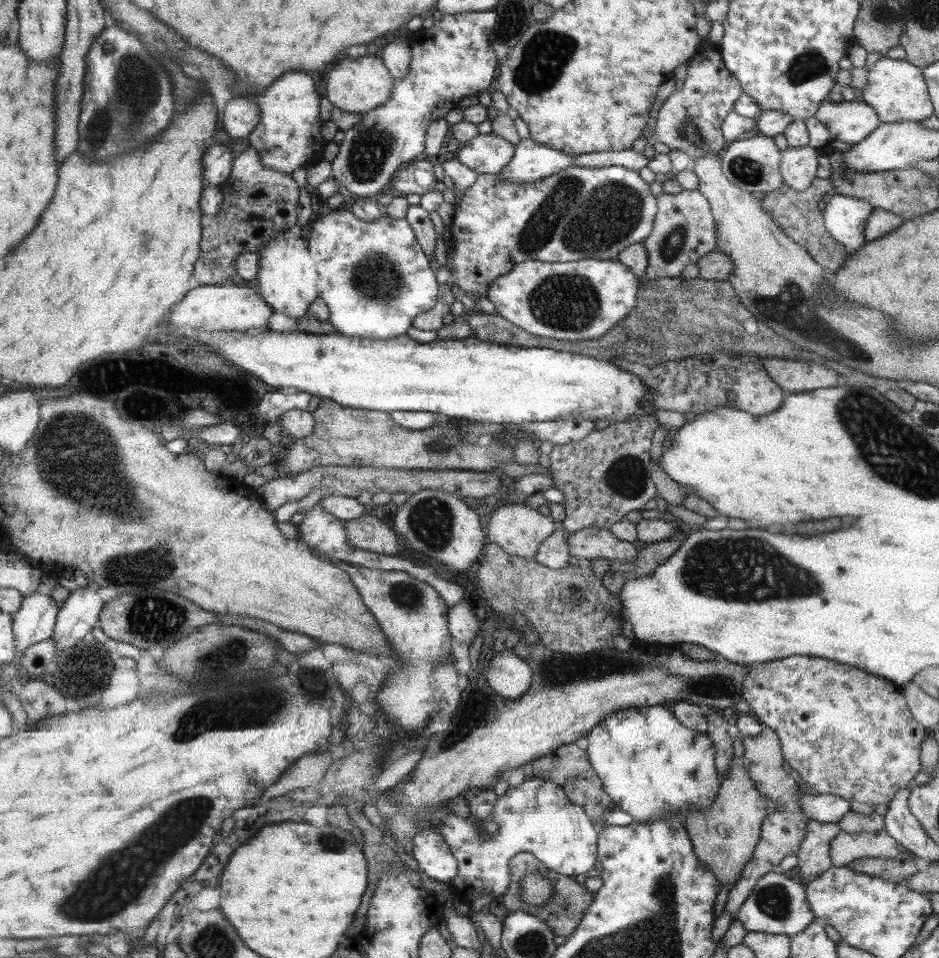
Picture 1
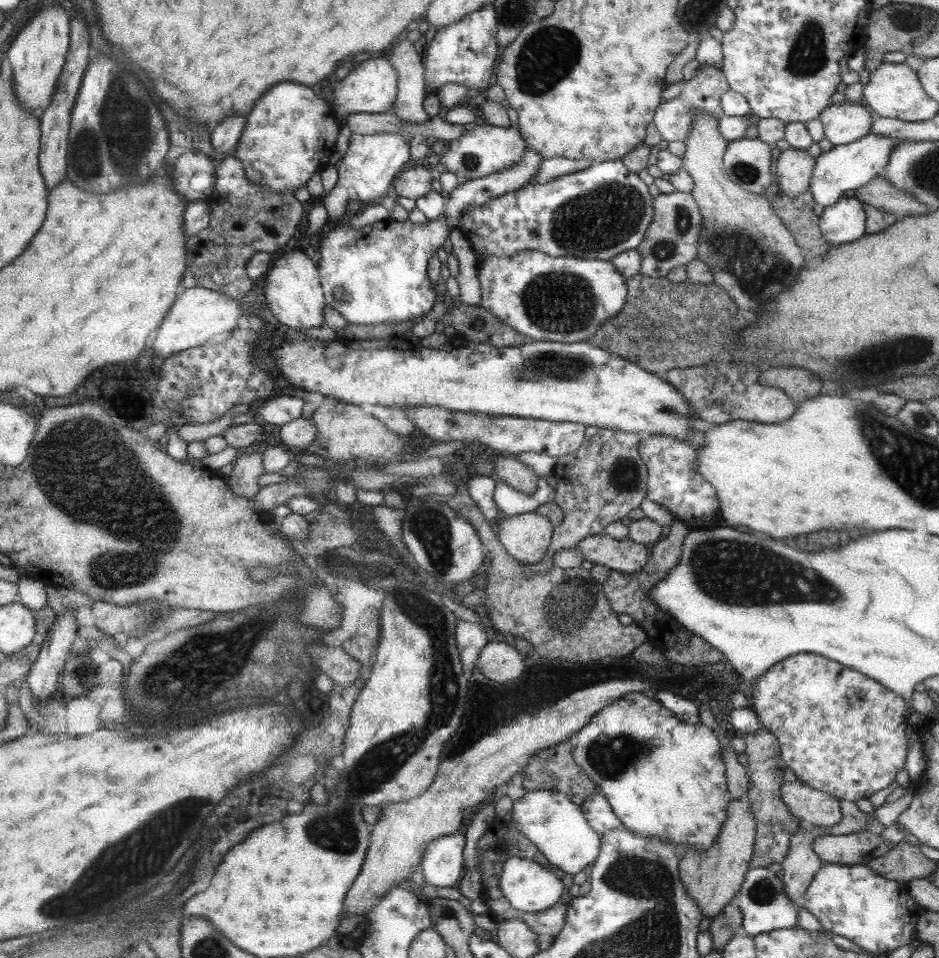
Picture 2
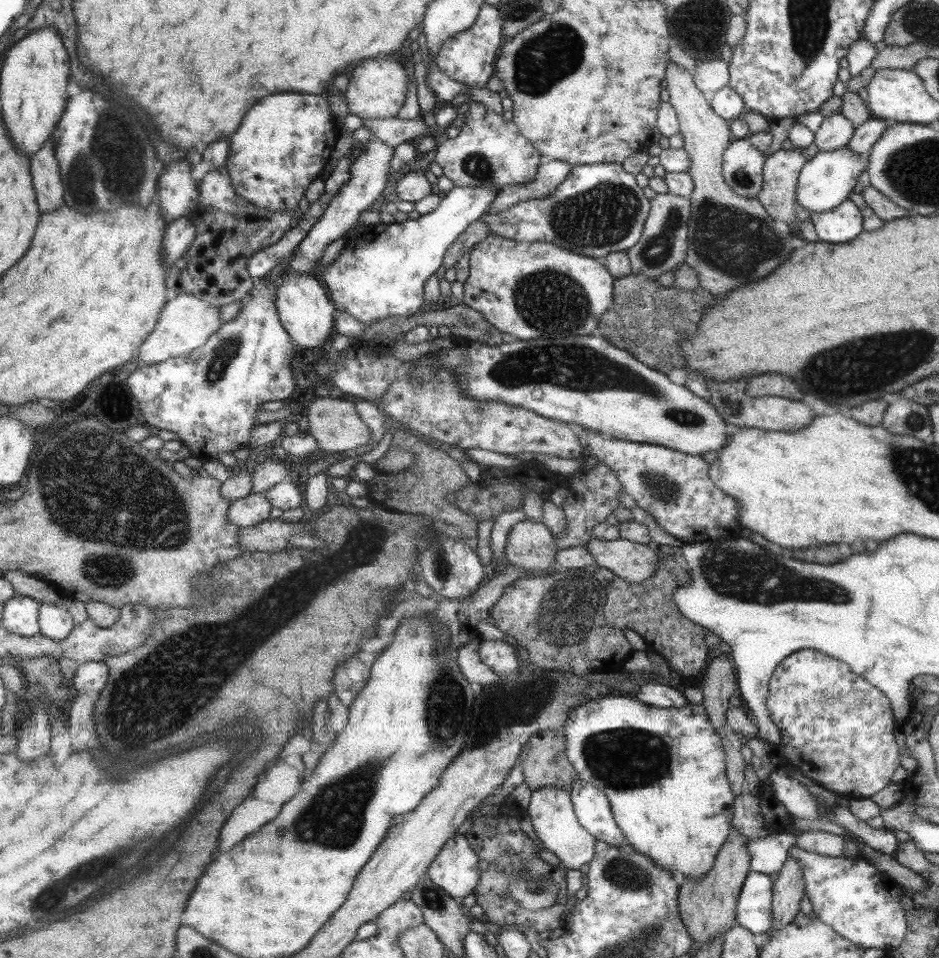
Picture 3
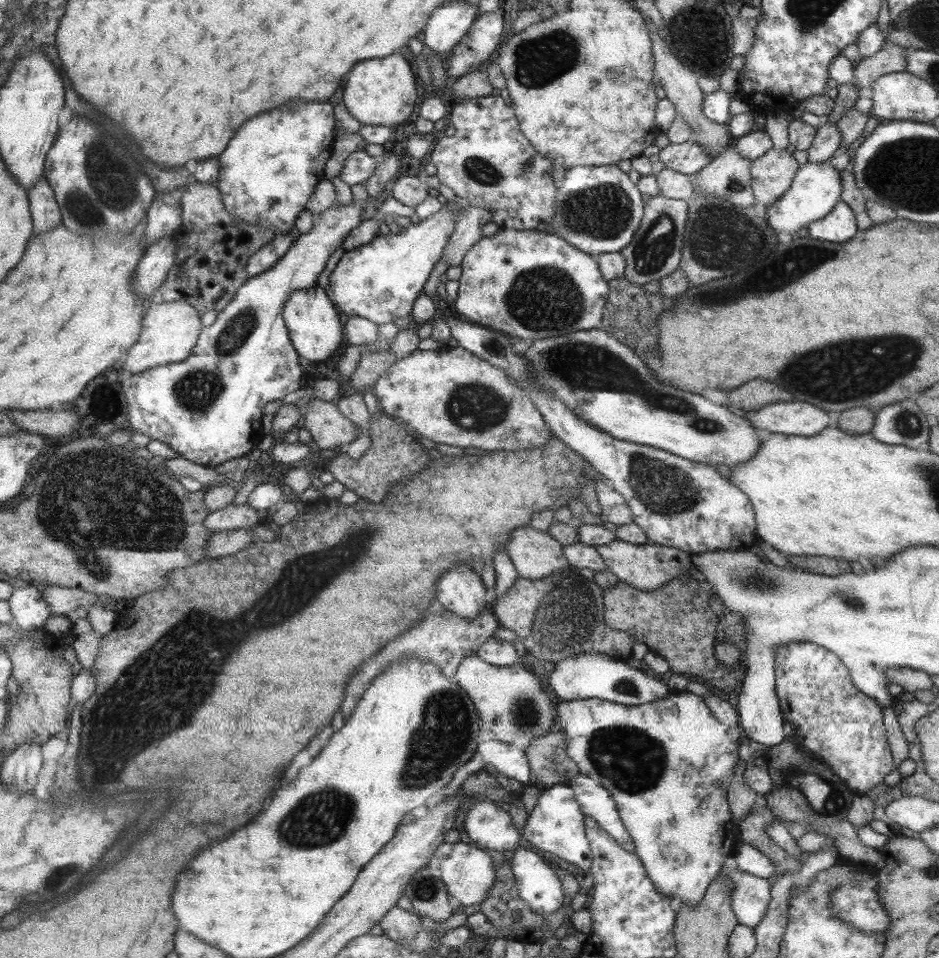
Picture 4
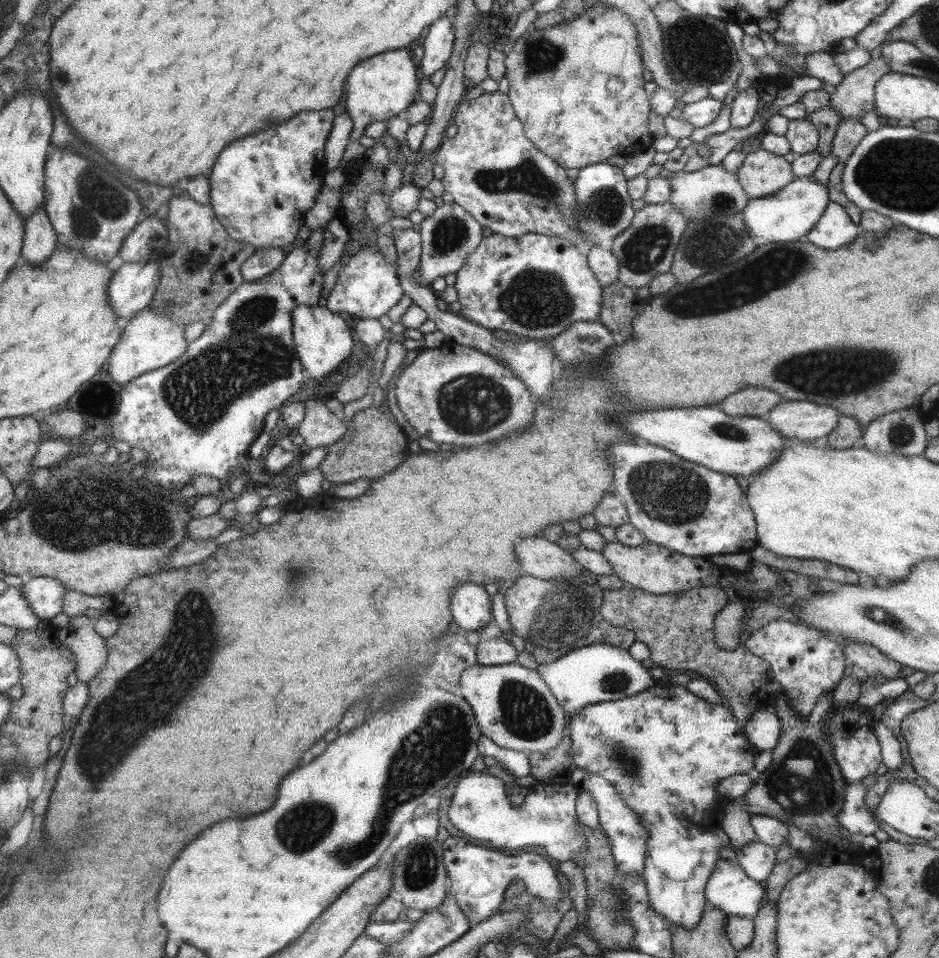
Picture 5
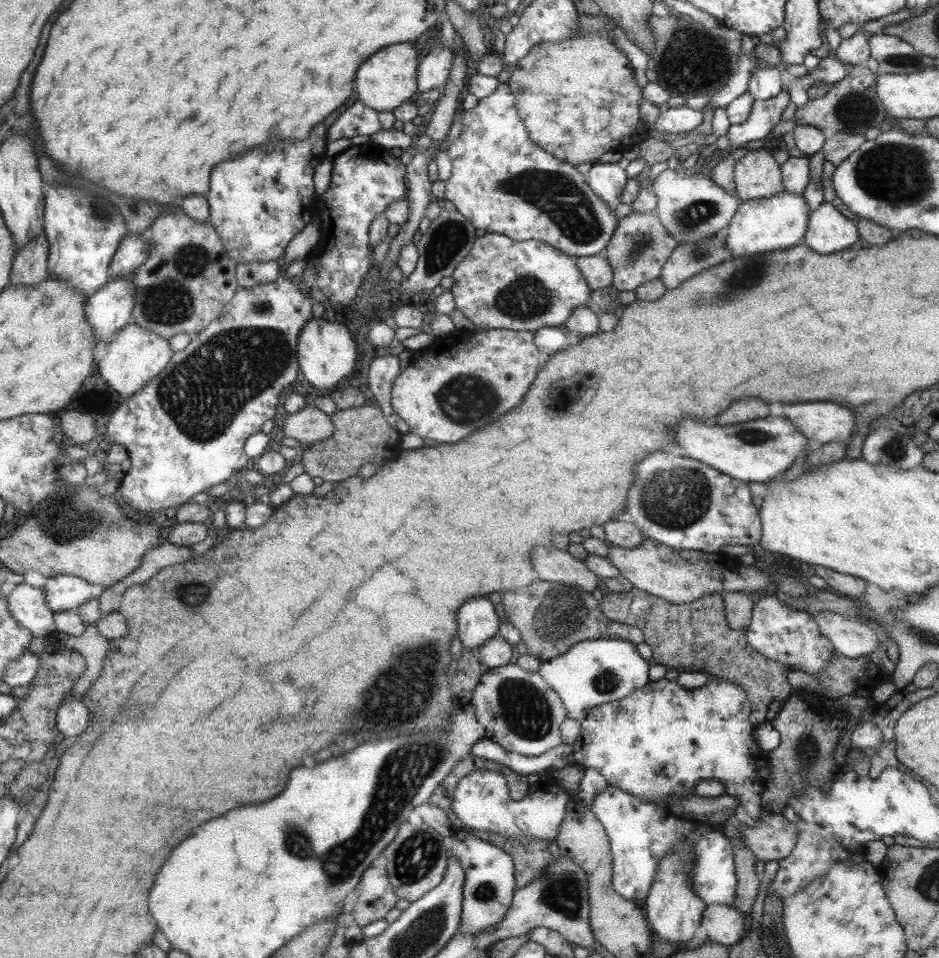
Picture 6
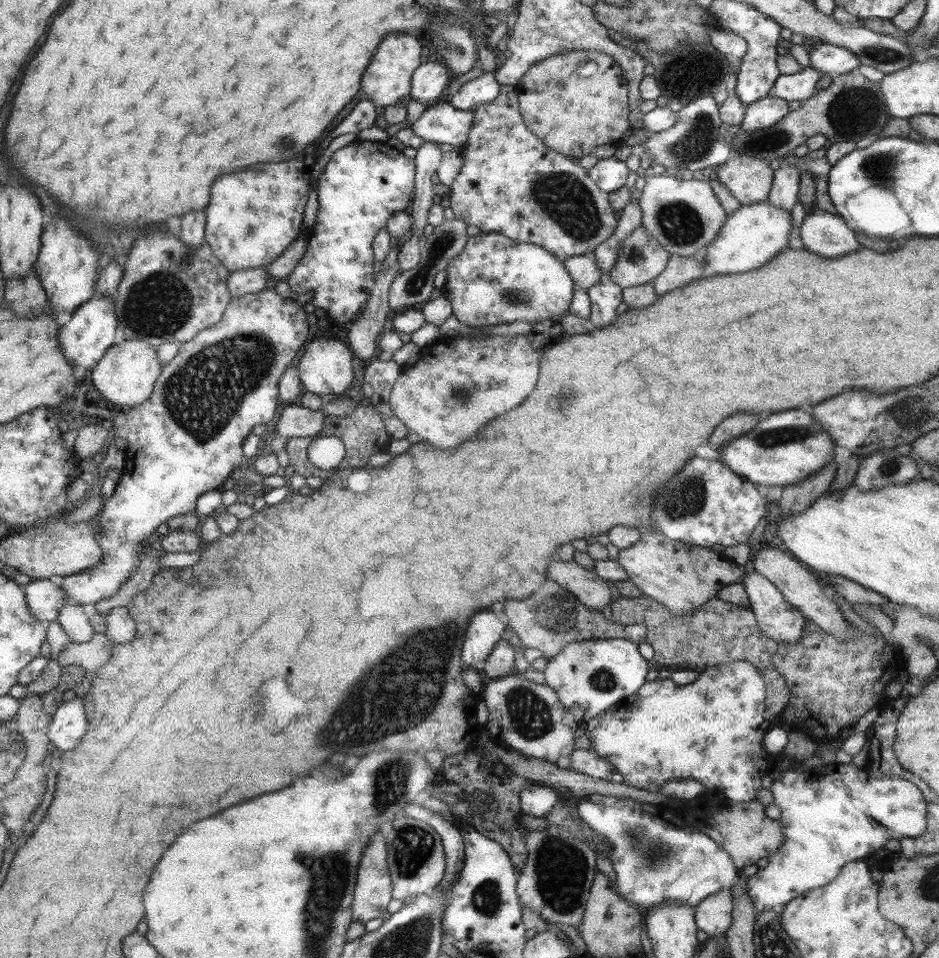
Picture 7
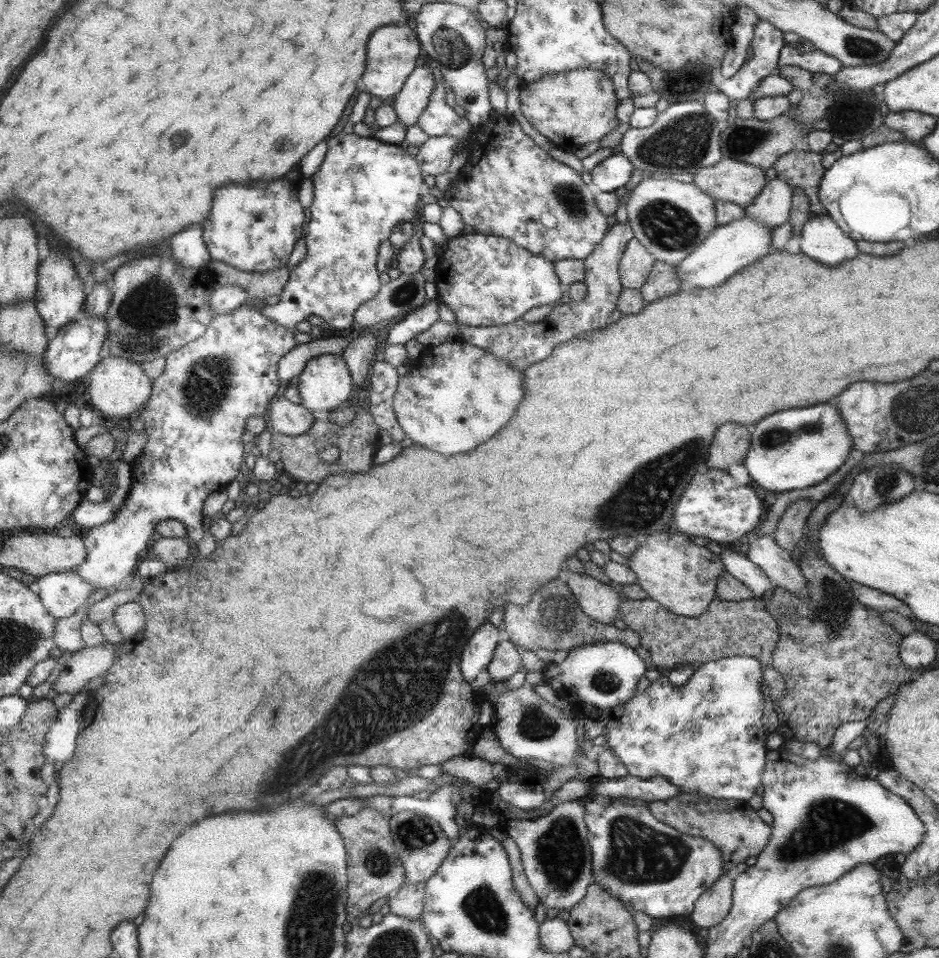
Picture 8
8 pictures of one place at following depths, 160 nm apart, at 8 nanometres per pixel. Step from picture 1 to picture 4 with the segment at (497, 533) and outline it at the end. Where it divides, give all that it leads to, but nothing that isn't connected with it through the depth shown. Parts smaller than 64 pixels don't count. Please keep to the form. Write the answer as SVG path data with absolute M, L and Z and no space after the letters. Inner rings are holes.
M529 526L509 534L505 551L518 578L539 580L570 568L563 546L549 534Z

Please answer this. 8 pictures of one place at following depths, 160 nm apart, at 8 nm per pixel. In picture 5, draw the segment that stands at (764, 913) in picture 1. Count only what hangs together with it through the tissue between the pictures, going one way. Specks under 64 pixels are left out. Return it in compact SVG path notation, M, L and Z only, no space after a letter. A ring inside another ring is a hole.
M730 845L721 847L717 851L716 864L713 866L712 875L709 876L704 888L705 898L709 905L719 909L726 916L752 919L765 902L764 890L763 884L754 882L745 876L743 869L739 868L739 864L737 864L735 850Z

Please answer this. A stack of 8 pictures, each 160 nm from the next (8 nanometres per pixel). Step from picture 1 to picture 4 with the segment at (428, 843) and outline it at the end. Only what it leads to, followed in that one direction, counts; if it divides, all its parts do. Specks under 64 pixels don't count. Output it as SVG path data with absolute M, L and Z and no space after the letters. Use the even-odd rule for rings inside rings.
M455 841L453 843L441 843L434 851L434 856L439 862L439 880L445 886L446 894L454 905L469 907L481 904L493 888L496 880L494 860L486 850L479 849L475 845Z

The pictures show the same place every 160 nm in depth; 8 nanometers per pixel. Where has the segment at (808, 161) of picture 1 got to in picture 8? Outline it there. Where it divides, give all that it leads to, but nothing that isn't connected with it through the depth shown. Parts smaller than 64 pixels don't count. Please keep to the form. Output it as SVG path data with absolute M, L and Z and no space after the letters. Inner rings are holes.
M721 157L715 164L693 173L692 183L713 201L730 202L742 209L751 203L767 182L763 170Z

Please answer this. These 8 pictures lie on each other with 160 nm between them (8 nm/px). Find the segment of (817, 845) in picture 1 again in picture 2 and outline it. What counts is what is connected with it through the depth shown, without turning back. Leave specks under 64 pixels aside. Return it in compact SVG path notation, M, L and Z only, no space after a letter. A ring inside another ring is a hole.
M802 822L799 830L792 836L781 861L780 880L784 882L785 897L797 907L803 907L805 892L812 883L813 876L821 868L823 861L812 851L812 840L816 836L825 835L824 827L812 826ZM803 828L812 828L805 831Z

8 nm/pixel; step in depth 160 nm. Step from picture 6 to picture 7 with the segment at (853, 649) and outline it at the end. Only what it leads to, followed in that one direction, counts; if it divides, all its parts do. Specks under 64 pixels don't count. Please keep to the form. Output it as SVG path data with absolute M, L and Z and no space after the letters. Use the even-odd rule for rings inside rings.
M769 547L754 554L753 568L761 576L767 578L773 586L782 594L782 597L792 604L805 619L809 619L820 629L832 634L836 639L848 641L850 638L849 623L841 615L837 605L833 603L826 593L817 586L815 578L811 578L811 573L803 567L797 560L792 560L781 550Z

